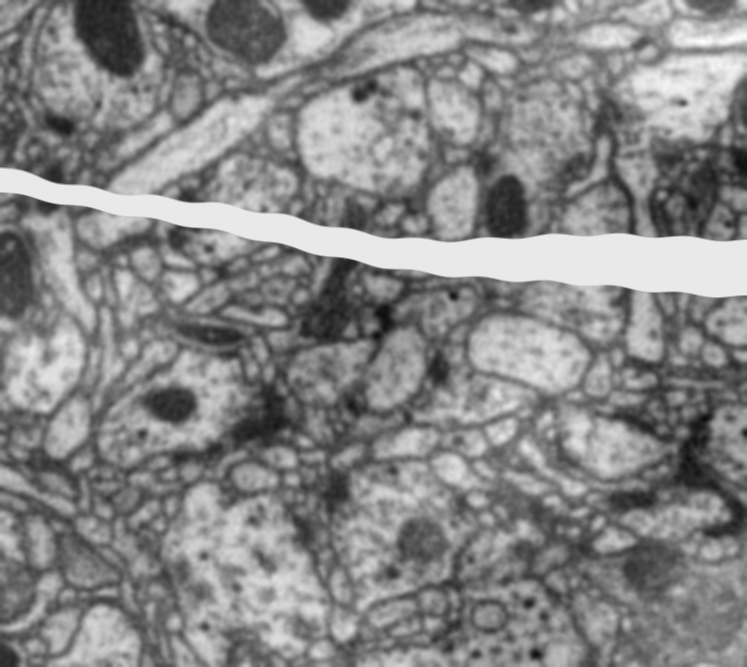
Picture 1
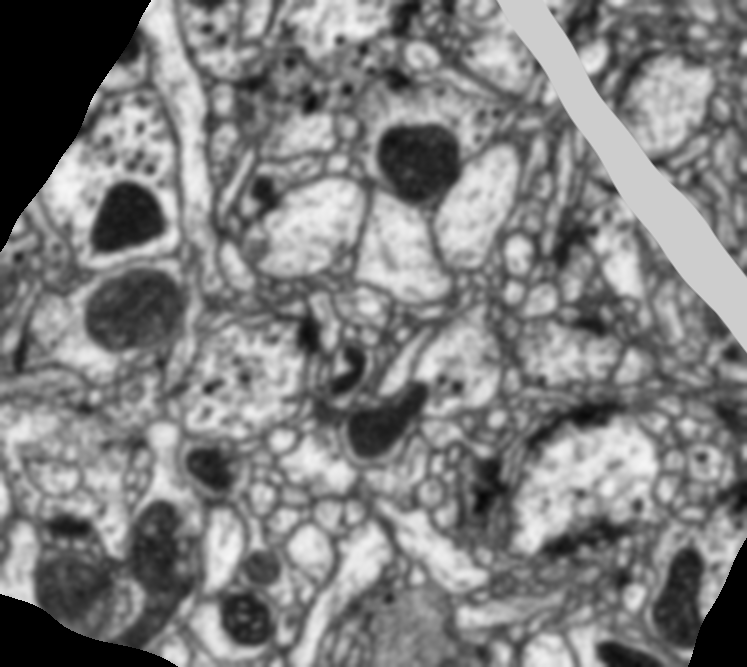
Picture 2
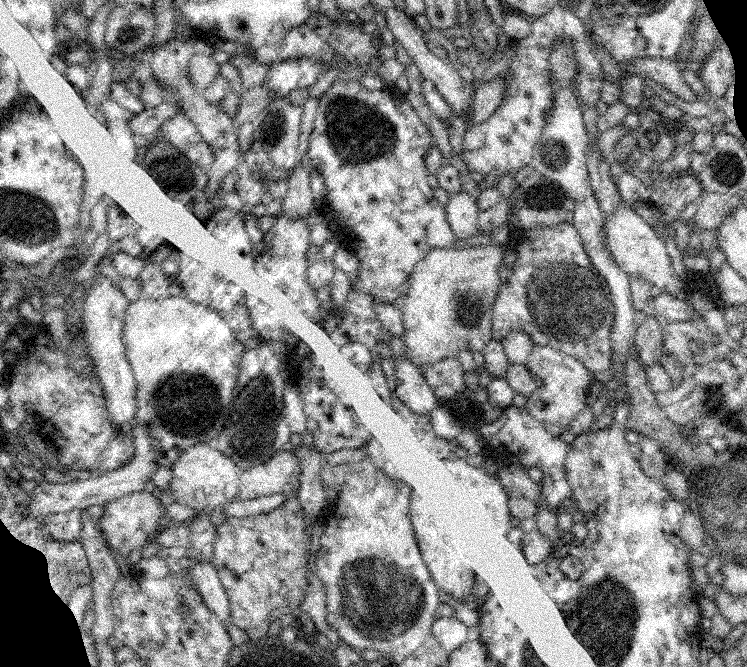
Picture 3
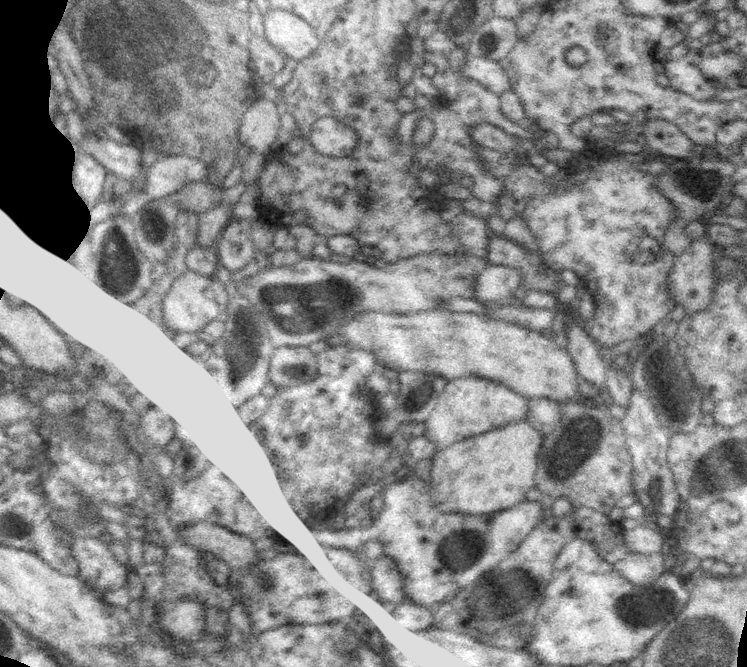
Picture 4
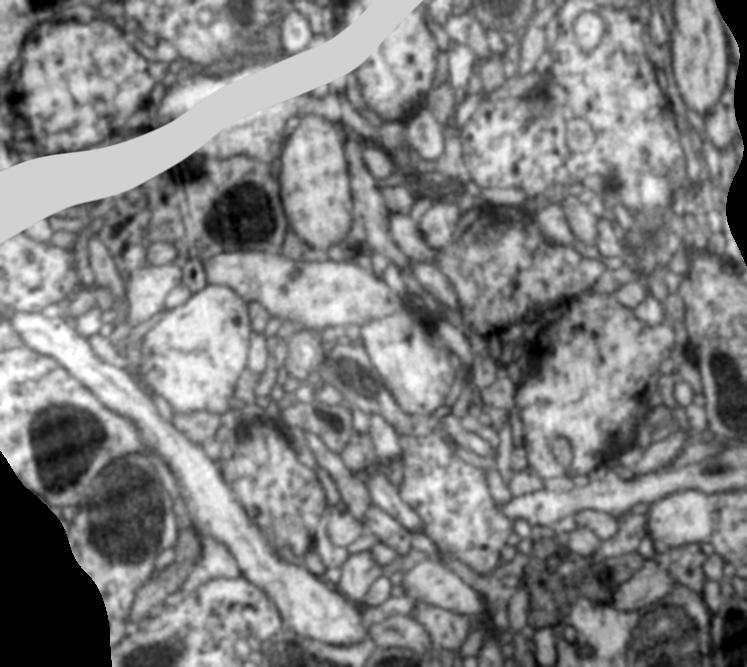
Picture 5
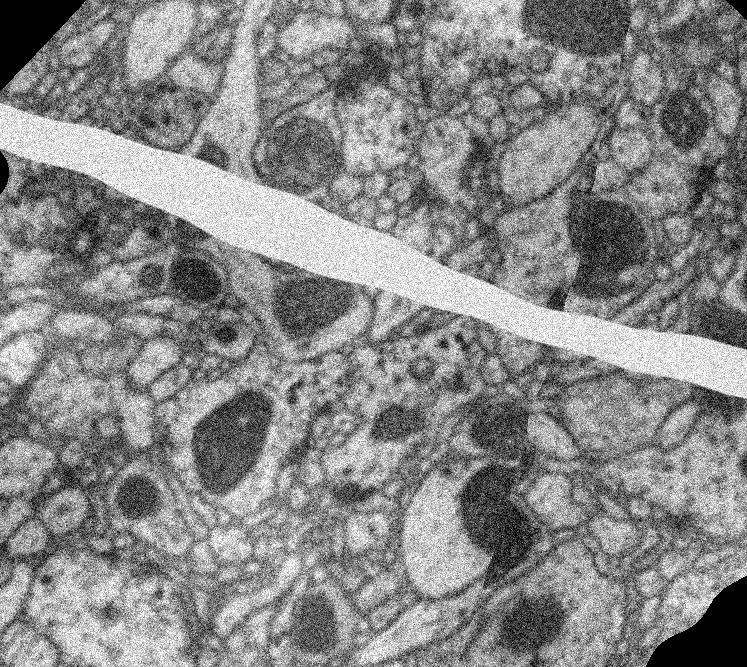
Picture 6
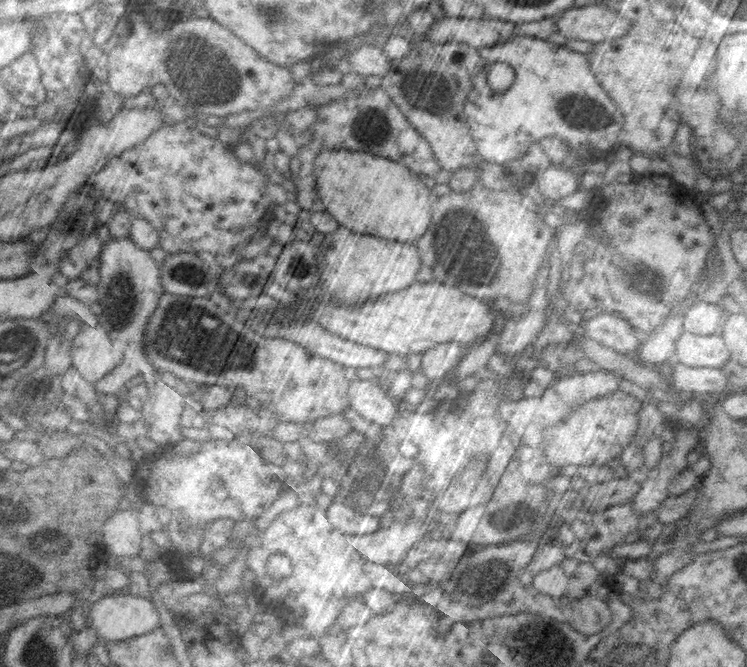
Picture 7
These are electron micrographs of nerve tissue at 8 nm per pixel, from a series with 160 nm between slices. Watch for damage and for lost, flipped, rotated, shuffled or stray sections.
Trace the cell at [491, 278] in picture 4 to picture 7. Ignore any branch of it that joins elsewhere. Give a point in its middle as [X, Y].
[367, 398]

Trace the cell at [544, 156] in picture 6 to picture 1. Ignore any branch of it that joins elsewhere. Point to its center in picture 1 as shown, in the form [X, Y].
[509, 344]

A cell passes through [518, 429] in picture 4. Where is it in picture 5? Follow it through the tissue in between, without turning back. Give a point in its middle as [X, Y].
[194, 352]

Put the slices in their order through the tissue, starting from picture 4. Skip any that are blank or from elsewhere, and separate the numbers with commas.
4, 7, 2, 5, 1, 3, 6

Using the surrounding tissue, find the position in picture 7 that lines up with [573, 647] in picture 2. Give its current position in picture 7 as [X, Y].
[142, 641]

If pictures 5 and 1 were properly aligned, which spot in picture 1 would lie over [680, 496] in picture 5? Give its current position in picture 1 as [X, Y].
[126, 635]

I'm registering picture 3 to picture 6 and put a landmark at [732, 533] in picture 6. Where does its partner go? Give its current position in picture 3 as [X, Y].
[98, 611]

